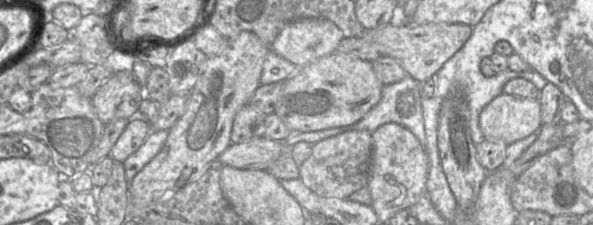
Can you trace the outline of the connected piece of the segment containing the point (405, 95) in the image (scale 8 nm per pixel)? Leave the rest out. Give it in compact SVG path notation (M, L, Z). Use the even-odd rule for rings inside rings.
M406 76L399 82L384 85L382 89L382 96L378 104L375 105L361 120L357 121L356 123L313 132L291 133L285 139L284 143L288 146L293 146L299 142L315 144L318 141L336 136L347 131L367 130L370 133L373 133L377 128L386 123L397 123L410 130L425 146L426 135L422 110L421 85L421 82L413 79L410 76Z

